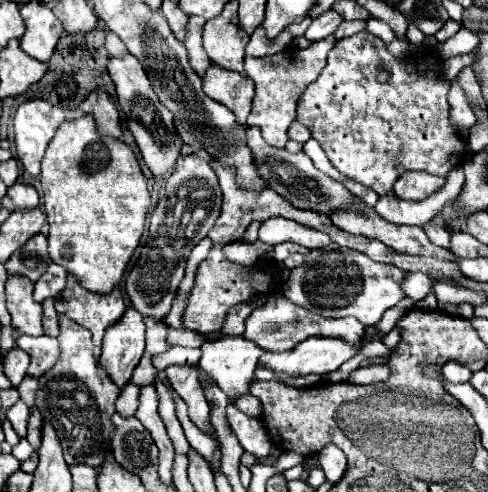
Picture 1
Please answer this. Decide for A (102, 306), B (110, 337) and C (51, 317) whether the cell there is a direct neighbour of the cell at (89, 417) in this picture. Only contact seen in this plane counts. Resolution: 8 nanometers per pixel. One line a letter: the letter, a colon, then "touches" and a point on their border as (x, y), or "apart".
A: touches (81, 326)
B: touches (106, 370)
C: touches (58, 325)

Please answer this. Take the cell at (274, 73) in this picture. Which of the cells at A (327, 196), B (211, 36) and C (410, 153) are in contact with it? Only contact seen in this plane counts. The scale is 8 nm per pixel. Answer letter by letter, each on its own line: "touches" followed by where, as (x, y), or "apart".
A: touches (264, 138)
B: touches (243, 65)
C: touches (314, 80)

